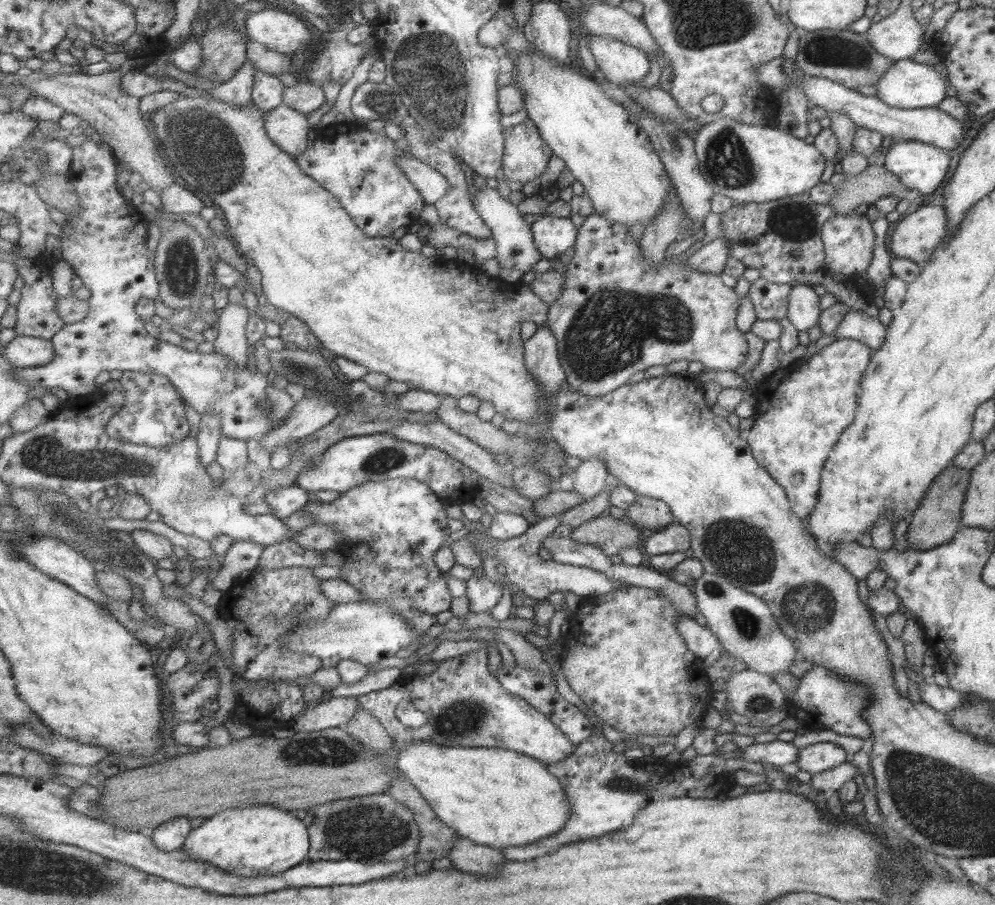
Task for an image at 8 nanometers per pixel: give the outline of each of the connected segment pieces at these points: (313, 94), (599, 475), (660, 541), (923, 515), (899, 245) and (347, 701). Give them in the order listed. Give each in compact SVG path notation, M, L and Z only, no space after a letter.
M297 82L296 85L285 87L283 103L306 114L318 113L319 108L325 105L325 92L313 82Z
M598 458L583 461L574 470L572 476L572 490L583 502L597 496L607 486L607 480L610 478L607 465Z
M672 522L659 531L654 531L645 542L641 543L649 556L669 551L689 551L690 536L682 524Z
M948 465L935 476L929 488L924 492L920 504L911 513L911 520L905 534L909 549L926 551L951 540L951 537L961 525L962 504L969 481L970 470L963 470L963 468L952 465Z
M921 206L905 218L899 218L889 238L889 250L896 258L920 265L929 260L945 232L947 217L943 206Z
M355 696L330 698L322 702L315 701L301 714L294 724L298 732L316 732L329 728L345 728L357 714L359 700Z

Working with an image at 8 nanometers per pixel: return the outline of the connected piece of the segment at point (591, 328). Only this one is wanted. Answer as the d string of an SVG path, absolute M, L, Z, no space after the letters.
M596 213L585 216L583 224L579 226L579 234L573 245L571 248L571 260L566 264L567 270L564 272L566 286L562 290L562 295L559 295L558 299L550 306L547 327L558 338L560 357L566 372L567 382L570 383L575 392L588 397L603 396L617 390L627 382L627 378L631 374L635 374L639 370L647 370L649 366L661 366L661 364L665 366L670 362L681 359L689 362L701 362L704 368L713 371L735 370L743 362L748 346L744 334L735 328L739 298L733 288L723 285L719 275L699 272L699 270L693 270L693 268L685 266L686 258L683 255L665 258L661 266L652 269L651 264L647 260L643 260L641 250L639 250L640 243L631 238L628 228L621 224L611 223L605 217Z

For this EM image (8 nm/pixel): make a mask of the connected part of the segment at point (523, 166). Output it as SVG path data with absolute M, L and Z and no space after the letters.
M527 117L517 126L504 128L504 133L506 151L502 173L506 178L524 185L541 176L547 170L554 150L543 140L534 121Z

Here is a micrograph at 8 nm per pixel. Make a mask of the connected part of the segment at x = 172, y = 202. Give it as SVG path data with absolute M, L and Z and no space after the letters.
M173 183L165 188L163 194L159 196L163 204L162 210L166 213L200 213L207 204L207 199L194 191L183 188L181 184Z

